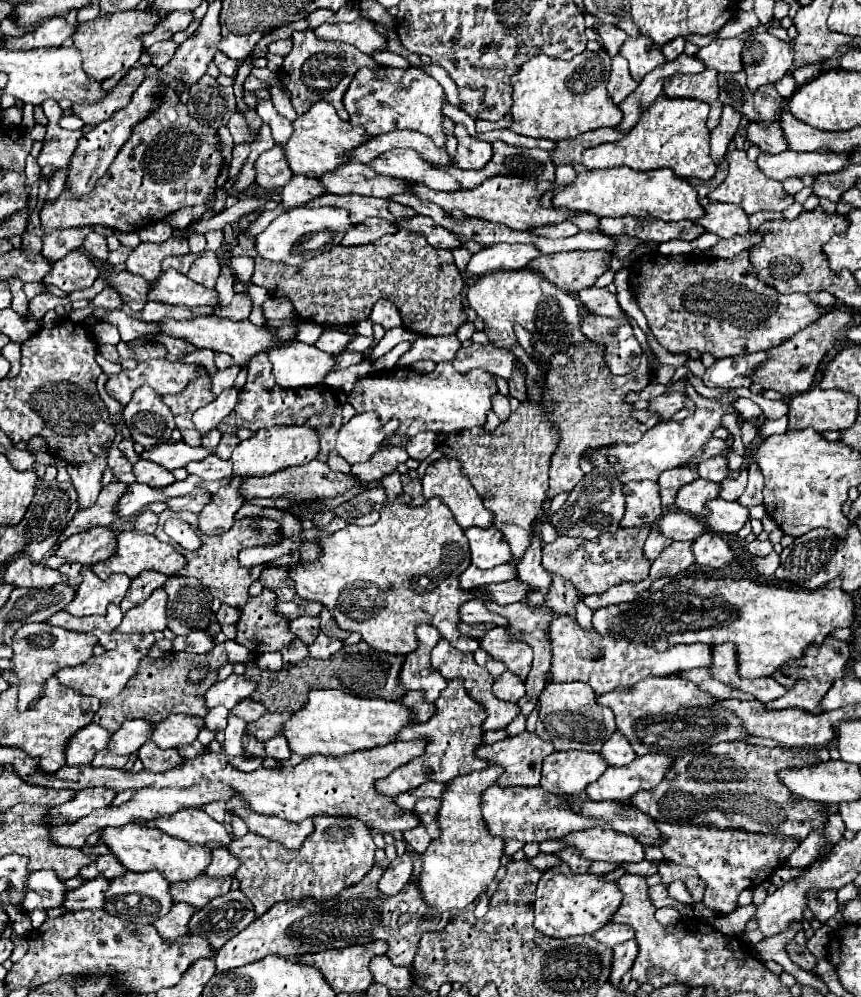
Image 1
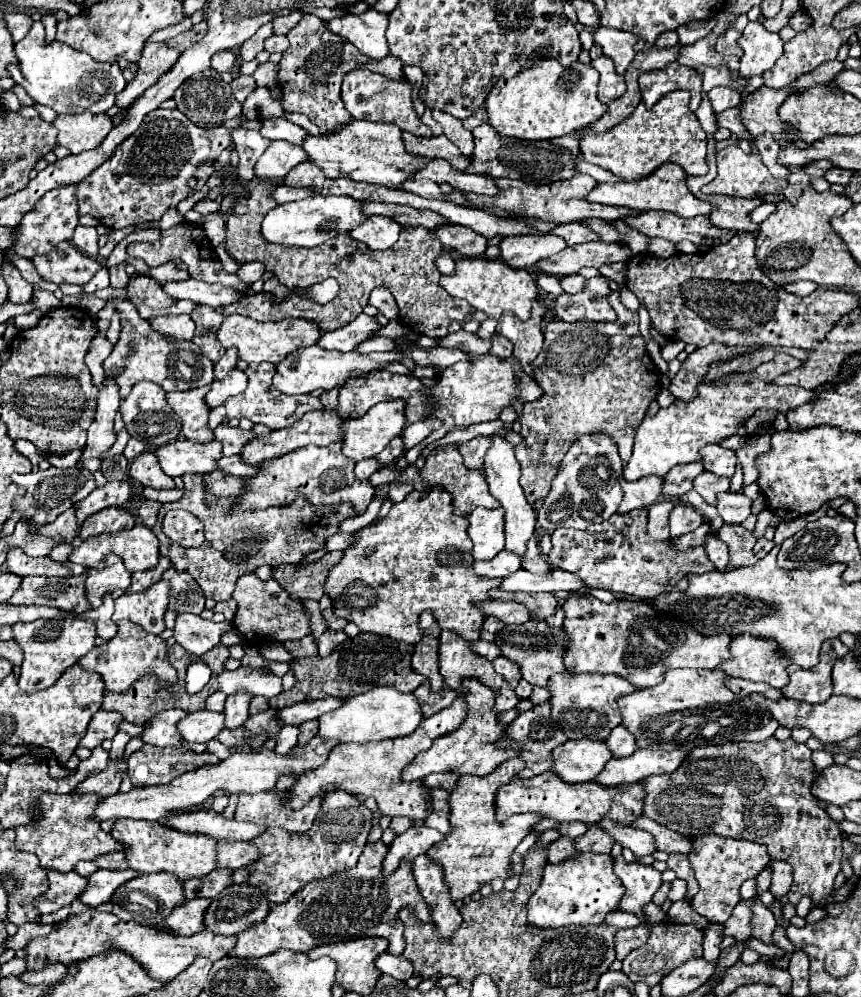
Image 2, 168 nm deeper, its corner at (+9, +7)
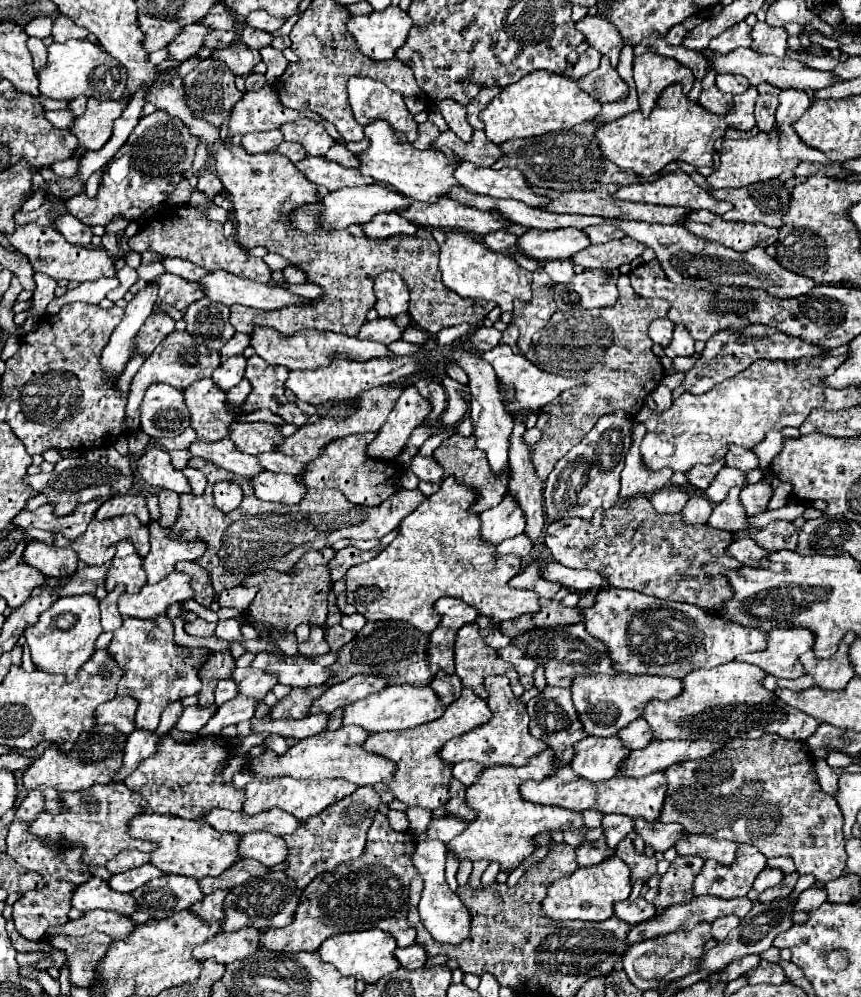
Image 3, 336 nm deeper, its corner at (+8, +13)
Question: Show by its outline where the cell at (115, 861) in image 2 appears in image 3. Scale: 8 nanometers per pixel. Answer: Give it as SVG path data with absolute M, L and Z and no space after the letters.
M125 849L125 851L117 853L105 867L111 873L121 873L121 871L127 871L127 869L133 869L133 867L141 867L143 863L149 863L149 855L147 853Z

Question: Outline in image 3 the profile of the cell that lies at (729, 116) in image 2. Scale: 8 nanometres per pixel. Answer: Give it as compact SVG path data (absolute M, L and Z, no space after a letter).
M711 87L699 95L699 103L713 115L727 115L733 107L733 97L721 93L717 87Z

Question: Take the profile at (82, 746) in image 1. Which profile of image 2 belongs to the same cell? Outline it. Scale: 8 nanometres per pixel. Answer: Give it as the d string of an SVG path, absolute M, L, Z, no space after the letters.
M100 709L92 717L92 721L88 725L88 731L82 737L80 745L92 749L92 747L100 745L104 739L112 739L118 733L118 729L120 729L120 721L122 719L124 717L118 711L104 711L104 709Z

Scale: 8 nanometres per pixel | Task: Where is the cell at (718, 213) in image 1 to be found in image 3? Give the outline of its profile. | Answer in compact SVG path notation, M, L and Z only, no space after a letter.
M779 179L729 189L727 201L733 203L733 209L721 217L725 217L725 221L765 223L779 229L783 225L781 217L789 207L789 199L791 191Z

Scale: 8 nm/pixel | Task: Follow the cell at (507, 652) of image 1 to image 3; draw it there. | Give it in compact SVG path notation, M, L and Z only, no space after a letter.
M581 623L573 625L555 625L549 629L533 627L511 639L513 645L519 645L527 657L533 657L539 665L545 667L545 679L549 687L567 687L575 675L585 673L607 673L613 675L613 667L609 661L609 653L601 641L591 637Z

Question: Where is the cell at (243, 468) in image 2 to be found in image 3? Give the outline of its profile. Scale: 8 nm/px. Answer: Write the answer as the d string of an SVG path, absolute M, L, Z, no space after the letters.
M261 453L257 455L259 463L263 469L267 471L275 471L275 473L291 473L291 475L297 475L299 471L303 471L303 463L297 463L293 461L291 457L285 457L283 453Z

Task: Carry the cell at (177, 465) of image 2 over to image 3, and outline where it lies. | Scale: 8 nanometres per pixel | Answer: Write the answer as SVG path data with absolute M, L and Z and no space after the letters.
M229 437L215 441L215 443L207 443L207 441L197 439L189 445L189 453L193 457L213 461L213 465L219 465L221 469L227 469L227 471L241 475L241 477L253 477L263 471L263 467L257 463L257 459L253 455L239 453Z

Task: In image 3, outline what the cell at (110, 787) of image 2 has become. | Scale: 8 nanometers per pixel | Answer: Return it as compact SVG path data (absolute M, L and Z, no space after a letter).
M133 731L127 735L127 743L125 743L125 757L123 757L123 765L121 769L115 773L113 783L125 781L125 777L129 777L129 773L133 773L137 769L137 765L145 759L151 757L155 753L155 745L159 741L159 735L153 731Z

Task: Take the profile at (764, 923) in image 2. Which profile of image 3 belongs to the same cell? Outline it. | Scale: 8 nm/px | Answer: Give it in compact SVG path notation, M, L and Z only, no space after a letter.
M697 897L697 899L693 899L691 903L673 905L673 907L669 907L669 909L663 909L663 913L661 913L661 915L655 915L651 921L643 921L641 925L633 925L633 929L629 929L627 945L633 945L633 943L639 943L639 941L657 937L657 935L673 933L673 931L679 931L679 929L693 929L693 927L697 927L697 925L703 923L703 921L713 923L717 917L731 915L731 913L743 919L743 917L749 913L751 907L753 907L753 901L751 901L749 897L733 897L733 899L729 899L729 901L725 901L725 899L721 899L721 897Z

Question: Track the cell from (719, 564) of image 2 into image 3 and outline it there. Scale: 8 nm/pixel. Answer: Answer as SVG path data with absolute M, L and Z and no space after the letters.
M753 539L731 541L725 547L725 553L729 553L729 557L737 559L741 565L747 565L747 567L771 567L771 563L765 559L767 551L761 549Z

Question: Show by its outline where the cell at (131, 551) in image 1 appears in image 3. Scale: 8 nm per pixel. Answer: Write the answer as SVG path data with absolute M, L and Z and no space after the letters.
M121 515L121 517L105 519L105 521L93 519L89 523L87 531L83 533L83 537L79 537L77 541L67 541L65 537L57 535L55 537L55 545L57 547L71 547L77 553L79 561L83 561L85 565L103 565L103 563L111 561L113 555L115 555L115 543L119 543L123 539L131 541L141 557L145 557L149 553L149 527L148 525L143 525L135 515Z

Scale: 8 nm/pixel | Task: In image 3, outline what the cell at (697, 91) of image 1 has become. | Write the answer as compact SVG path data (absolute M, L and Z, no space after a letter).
M657 53L637 55L633 61L633 77L639 93L639 107L645 117L649 117L649 113L653 111L655 101L665 87L681 83L683 93L687 95L695 83L691 69L685 69L679 61Z

